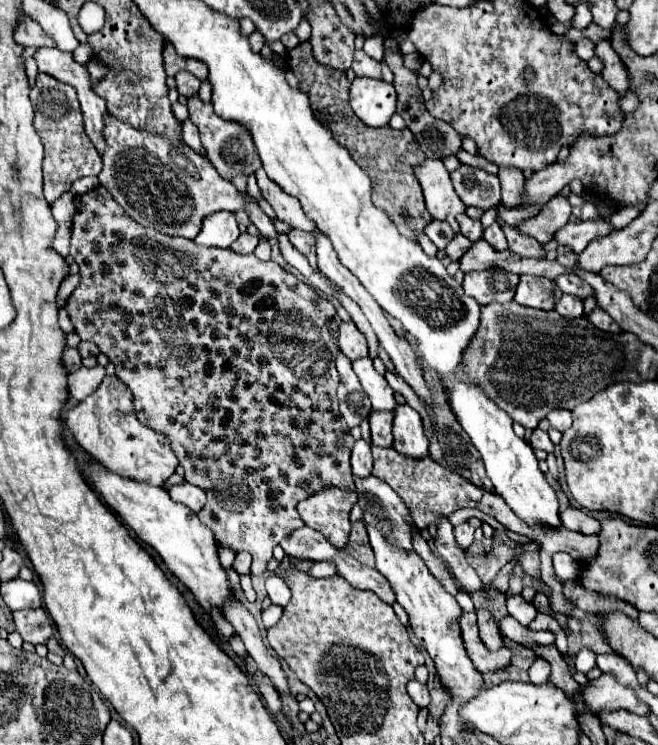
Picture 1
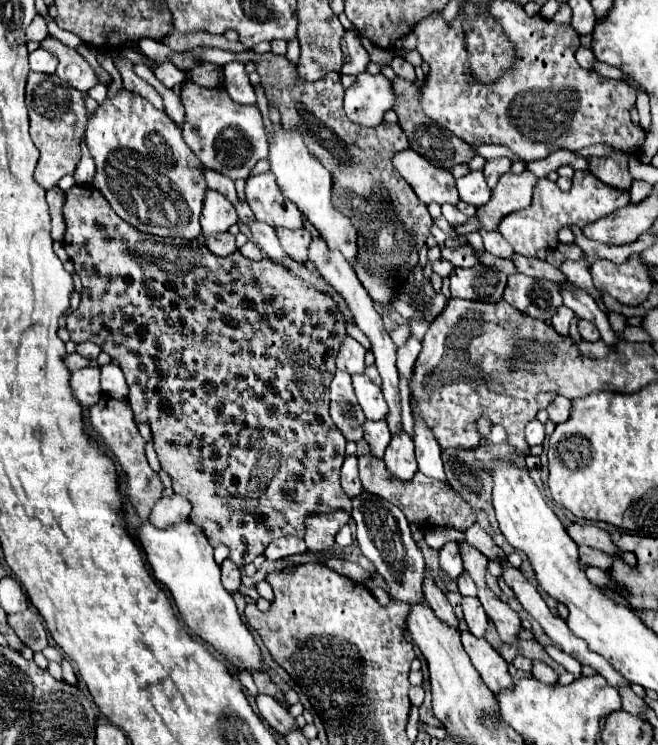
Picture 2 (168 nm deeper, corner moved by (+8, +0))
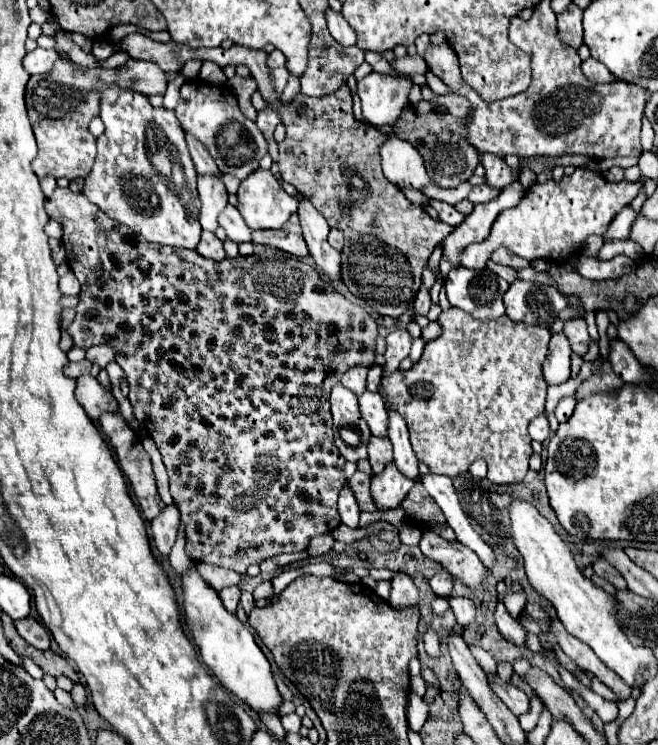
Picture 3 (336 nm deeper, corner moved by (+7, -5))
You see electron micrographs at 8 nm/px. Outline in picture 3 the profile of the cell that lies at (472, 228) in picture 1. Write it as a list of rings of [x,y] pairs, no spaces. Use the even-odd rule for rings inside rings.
[[[431,201],[429,203],[437,213],[439,213],[439,219],[443,221],[443,223],[449,223],[451,227],[457,227],[463,219],[465,219],[465,215],[461,215],[453,205],[449,205],[449,203],[443,203],[443,201]]]

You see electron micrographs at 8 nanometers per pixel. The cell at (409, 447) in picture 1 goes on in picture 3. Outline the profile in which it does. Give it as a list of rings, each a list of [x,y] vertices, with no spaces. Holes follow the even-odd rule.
[[[391,463],[385,467],[381,475],[371,479],[371,497],[377,509],[395,509],[405,499],[409,489],[413,487],[413,479],[403,477],[397,467]]]

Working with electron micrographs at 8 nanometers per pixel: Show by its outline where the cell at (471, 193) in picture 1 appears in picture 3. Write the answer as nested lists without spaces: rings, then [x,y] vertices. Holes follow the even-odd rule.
[[[485,183],[485,185],[475,185],[475,187],[471,189],[471,193],[469,193],[469,201],[471,201],[473,205],[477,205],[477,203],[487,203],[487,201],[493,201],[499,193],[501,193],[501,189],[487,187],[487,183]]]

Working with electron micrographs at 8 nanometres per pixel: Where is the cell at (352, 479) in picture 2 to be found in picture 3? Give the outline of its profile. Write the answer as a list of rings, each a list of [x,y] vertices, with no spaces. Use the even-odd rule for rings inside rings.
[[[343,487],[341,493],[339,493],[339,503],[337,503],[337,511],[341,515],[341,523],[345,523],[347,527],[357,527],[357,521],[359,521],[359,507],[357,507],[357,501],[353,497],[353,493],[349,491],[349,487]]]

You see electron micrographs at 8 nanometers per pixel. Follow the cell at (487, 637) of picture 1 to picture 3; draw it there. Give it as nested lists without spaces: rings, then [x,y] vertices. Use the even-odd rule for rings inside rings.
[[[455,597],[451,599],[451,609],[459,625],[467,627],[475,619],[475,603],[469,597]]]

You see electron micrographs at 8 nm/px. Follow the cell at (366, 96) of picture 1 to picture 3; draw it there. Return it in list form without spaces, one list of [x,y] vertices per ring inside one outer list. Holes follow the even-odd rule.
[[[369,73],[357,83],[359,99],[363,105],[363,115],[369,125],[395,125],[401,111],[409,103],[409,91],[413,81],[399,75]]]

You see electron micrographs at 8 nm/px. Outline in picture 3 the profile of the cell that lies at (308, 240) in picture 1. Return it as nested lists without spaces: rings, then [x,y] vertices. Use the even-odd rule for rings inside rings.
[[[293,213],[289,217],[289,223],[285,223],[285,227],[281,229],[265,229],[265,231],[253,231],[253,243],[257,245],[267,245],[267,247],[275,247],[281,251],[287,251],[295,257],[307,257],[309,251],[305,247],[305,239],[301,235],[301,227],[299,227],[299,219],[297,213]]]

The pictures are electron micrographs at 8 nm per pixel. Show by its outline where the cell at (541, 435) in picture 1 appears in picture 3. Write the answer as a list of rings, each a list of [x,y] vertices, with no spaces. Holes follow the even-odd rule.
[[[539,415],[529,423],[529,435],[531,435],[531,439],[541,441],[541,443],[549,437],[549,421],[545,415]]]

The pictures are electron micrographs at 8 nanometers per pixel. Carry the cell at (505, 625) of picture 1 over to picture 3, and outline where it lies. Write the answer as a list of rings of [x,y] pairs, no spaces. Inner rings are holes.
[[[591,679],[591,689],[593,689],[597,695],[601,695],[603,699],[607,699],[607,701],[613,701],[613,703],[619,703],[617,695],[613,695],[613,691],[611,691],[607,685],[603,685],[599,679]]]

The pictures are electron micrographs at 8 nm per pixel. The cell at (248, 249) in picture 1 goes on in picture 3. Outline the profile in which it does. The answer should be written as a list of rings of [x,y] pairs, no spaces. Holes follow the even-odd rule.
[[[203,231],[201,233],[201,241],[195,249],[199,255],[207,257],[207,259],[213,259],[213,261],[219,261],[219,259],[225,259],[225,251],[223,251],[223,241],[219,241],[211,231]]]

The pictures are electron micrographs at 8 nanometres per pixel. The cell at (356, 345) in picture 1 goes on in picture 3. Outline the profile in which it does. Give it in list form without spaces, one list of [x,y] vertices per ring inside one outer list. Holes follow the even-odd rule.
[[[353,367],[347,373],[343,373],[341,385],[359,397],[365,391],[365,379],[367,379],[367,367]]]

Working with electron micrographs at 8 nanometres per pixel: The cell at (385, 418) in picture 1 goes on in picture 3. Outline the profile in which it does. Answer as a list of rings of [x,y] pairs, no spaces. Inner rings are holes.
[[[371,437],[371,441],[369,441],[369,463],[371,463],[373,475],[379,475],[391,461],[393,461],[393,445],[389,443],[389,439]]]

